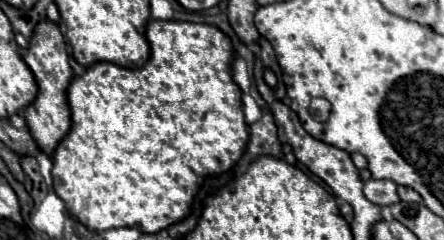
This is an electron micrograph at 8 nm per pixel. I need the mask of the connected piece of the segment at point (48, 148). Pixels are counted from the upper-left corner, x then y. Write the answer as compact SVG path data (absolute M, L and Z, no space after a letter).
M41 20L37 24L37 28L33 32L33 38L29 42L25 62L27 62L27 66L31 68L35 80L37 80L39 94L37 94L35 102L29 104L23 110L23 118L27 120L29 132L31 132L33 140L37 142L39 150L51 158L57 144L65 138L65 134L71 128L71 108L69 108L69 102L67 102L67 88L73 80L73 70L69 66L69 54L67 54L65 38L63 38L57 24L49 22L49 20Z

